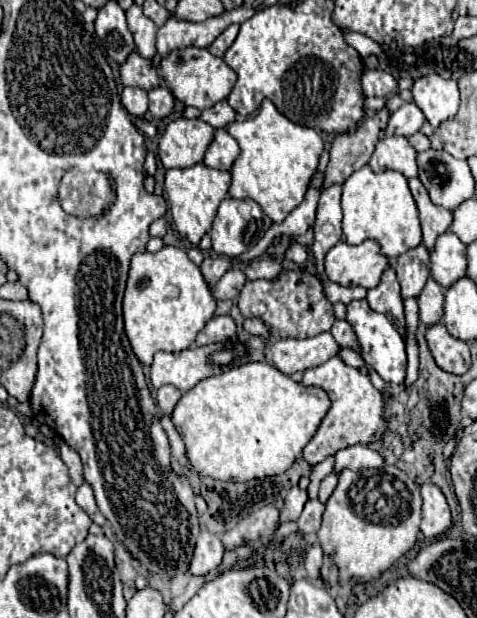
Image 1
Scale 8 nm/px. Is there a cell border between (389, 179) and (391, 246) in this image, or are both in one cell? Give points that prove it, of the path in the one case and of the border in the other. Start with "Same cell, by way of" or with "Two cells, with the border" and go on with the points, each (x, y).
Same cell, by way of (397, 211)

